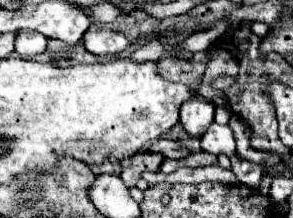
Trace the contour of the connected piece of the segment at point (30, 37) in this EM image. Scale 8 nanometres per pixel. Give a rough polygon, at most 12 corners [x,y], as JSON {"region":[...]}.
{"region":[[36,32],[16,34],[16,54],[36,56],[46,50],[46,38]]}

